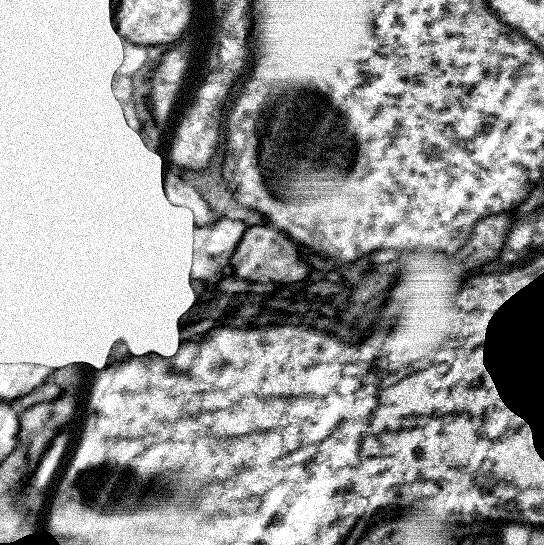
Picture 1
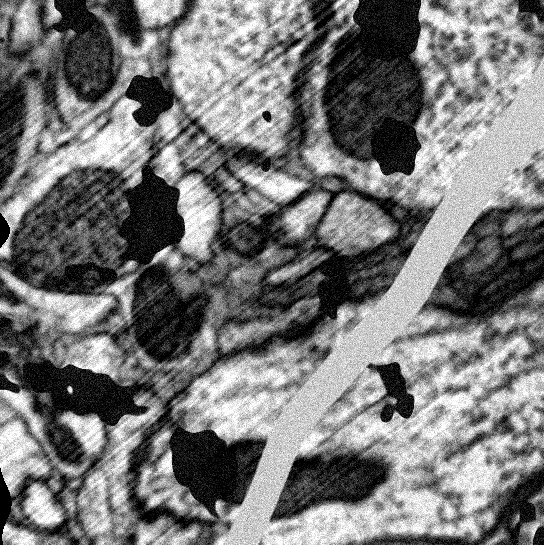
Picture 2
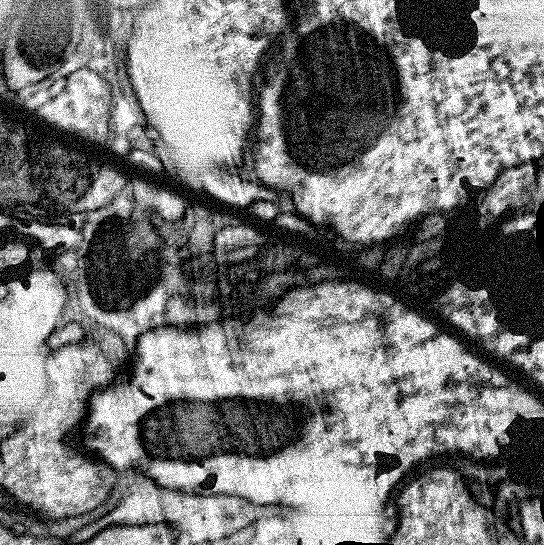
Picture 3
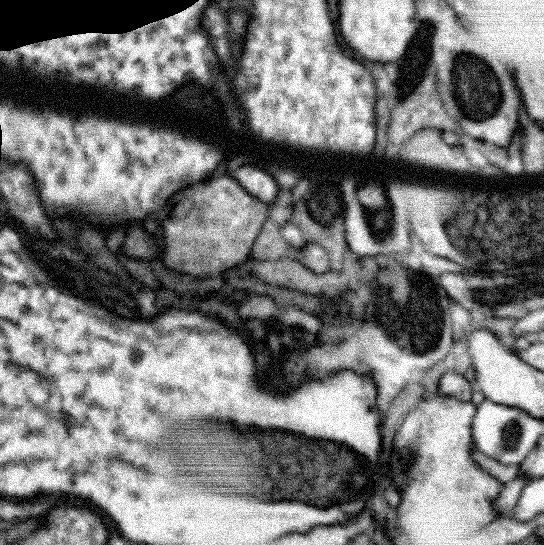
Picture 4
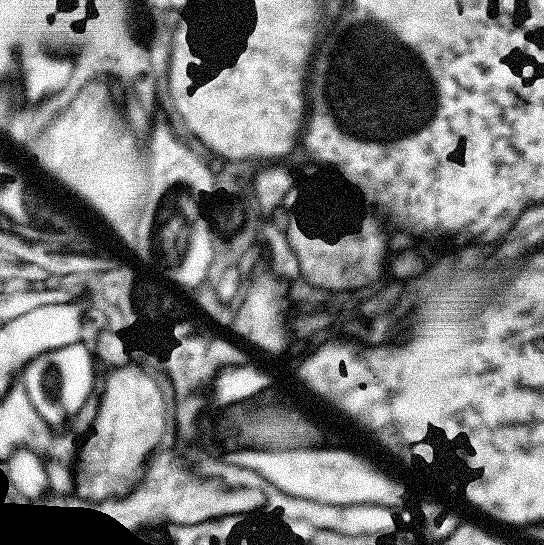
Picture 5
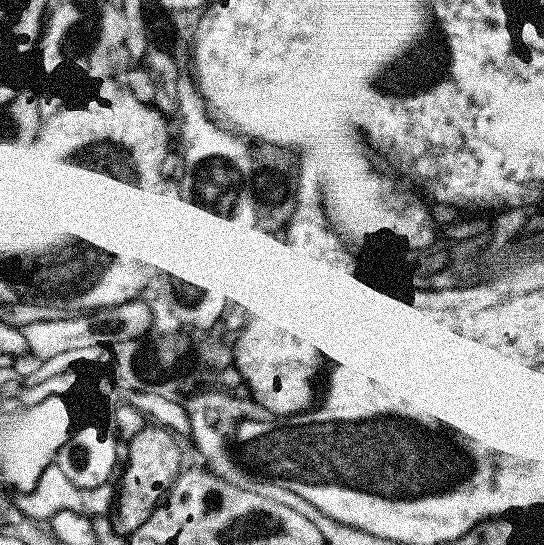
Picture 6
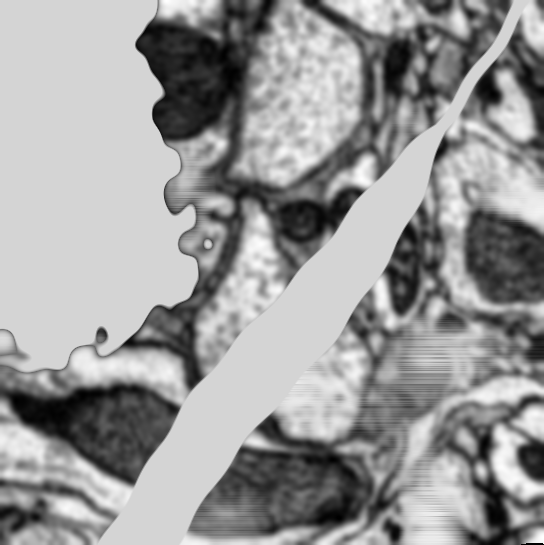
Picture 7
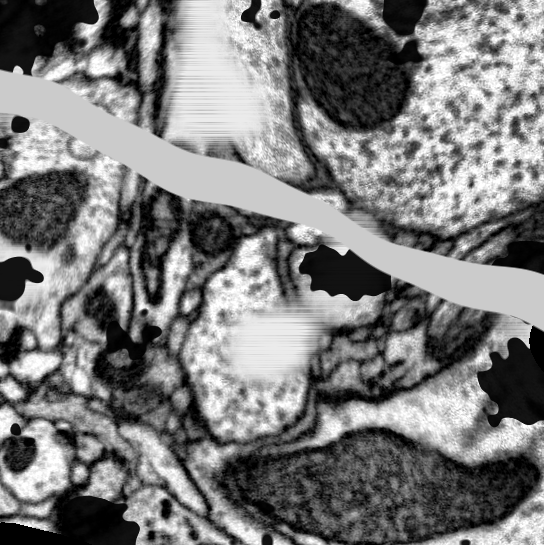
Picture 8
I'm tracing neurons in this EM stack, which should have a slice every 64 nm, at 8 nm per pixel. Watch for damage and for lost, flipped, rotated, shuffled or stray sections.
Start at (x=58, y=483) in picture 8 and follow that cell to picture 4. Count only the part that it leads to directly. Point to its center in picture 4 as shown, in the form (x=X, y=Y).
(x=508, y=435)

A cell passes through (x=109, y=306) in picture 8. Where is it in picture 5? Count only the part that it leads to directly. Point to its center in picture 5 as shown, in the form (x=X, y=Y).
(x=63, y=259)

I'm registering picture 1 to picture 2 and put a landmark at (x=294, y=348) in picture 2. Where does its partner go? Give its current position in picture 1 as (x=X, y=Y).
(x=181, y=375)

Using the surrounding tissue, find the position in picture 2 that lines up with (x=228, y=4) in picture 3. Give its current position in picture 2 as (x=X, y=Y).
(x=264, y=10)

